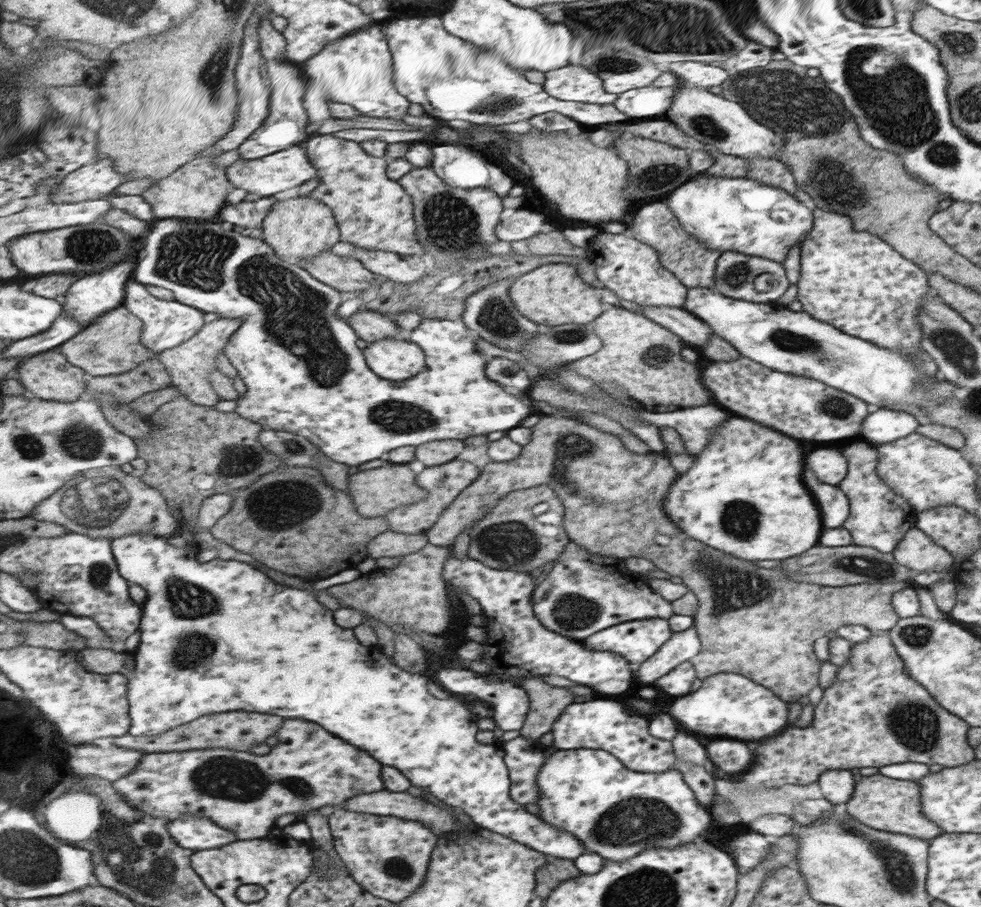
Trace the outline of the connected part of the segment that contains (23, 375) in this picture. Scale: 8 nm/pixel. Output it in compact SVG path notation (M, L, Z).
M61 350L50 351L28 357L17 368L19 380L25 386L28 395L45 400L58 400L58 402L76 402L87 393L88 378L86 370L69 362L69 359Z

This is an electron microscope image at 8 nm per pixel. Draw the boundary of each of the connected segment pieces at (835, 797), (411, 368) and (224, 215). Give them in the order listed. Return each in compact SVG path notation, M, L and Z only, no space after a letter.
M827 770L817 781L822 797L831 804L843 807L854 794L854 783L849 770Z
M384 339L363 348L366 364L379 378L403 382L425 370L426 358L411 341Z
M245 198L239 202L229 202L219 212L222 222L229 222L231 226L242 227L245 232L253 228L262 228L263 220L271 212L271 208L277 204L277 198Z

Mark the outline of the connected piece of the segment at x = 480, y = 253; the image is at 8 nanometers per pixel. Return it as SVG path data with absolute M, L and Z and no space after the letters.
M423 167L411 169L411 172L404 174L399 182L403 182L401 185L414 205L415 235L419 246L423 253L434 257L435 265L453 266L459 260L479 260L490 255L487 253L487 248L497 242L493 228L499 222L499 212L501 212L501 200L495 192L485 188L458 189L449 186L431 168Z

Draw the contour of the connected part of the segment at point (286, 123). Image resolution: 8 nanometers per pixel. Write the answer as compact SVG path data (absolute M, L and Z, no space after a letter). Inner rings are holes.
M272 12L263 15L263 20L261 20L261 24L257 28L257 34L261 41L261 53L266 58L268 77L272 89L270 115L264 125L239 146L238 152L241 159L263 158L287 150L287 148L302 145L312 136L307 132L309 114L307 114L307 108L303 106L305 104L303 96L305 96L305 90L307 90L310 80L305 75L302 64L293 63L285 57L287 39L283 32L279 33L273 28L273 24L271 24L273 16Z

